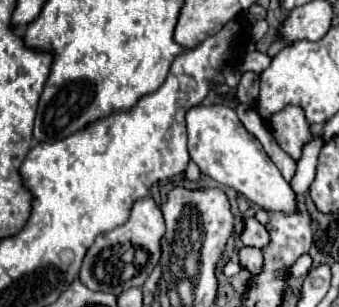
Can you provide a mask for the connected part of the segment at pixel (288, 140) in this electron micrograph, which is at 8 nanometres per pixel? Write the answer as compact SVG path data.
M289 105L287 109L275 113L267 125L281 149L289 153L295 161L301 157L303 145L313 137L305 119L305 111L299 105Z

